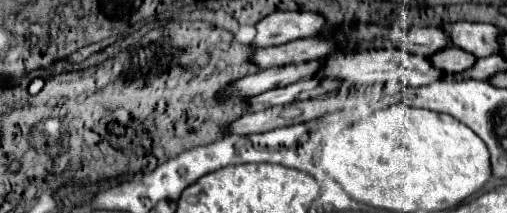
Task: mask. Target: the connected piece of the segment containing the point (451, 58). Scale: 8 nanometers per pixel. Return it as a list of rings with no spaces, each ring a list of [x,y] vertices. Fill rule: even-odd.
[[[448,48],[448,52],[438,52],[436,58],[432,56],[430,58],[434,64],[440,64],[440,68],[444,68],[446,72],[452,72],[452,74],[460,74],[468,68],[472,68],[476,64],[476,56],[462,50],[462,48]]]

